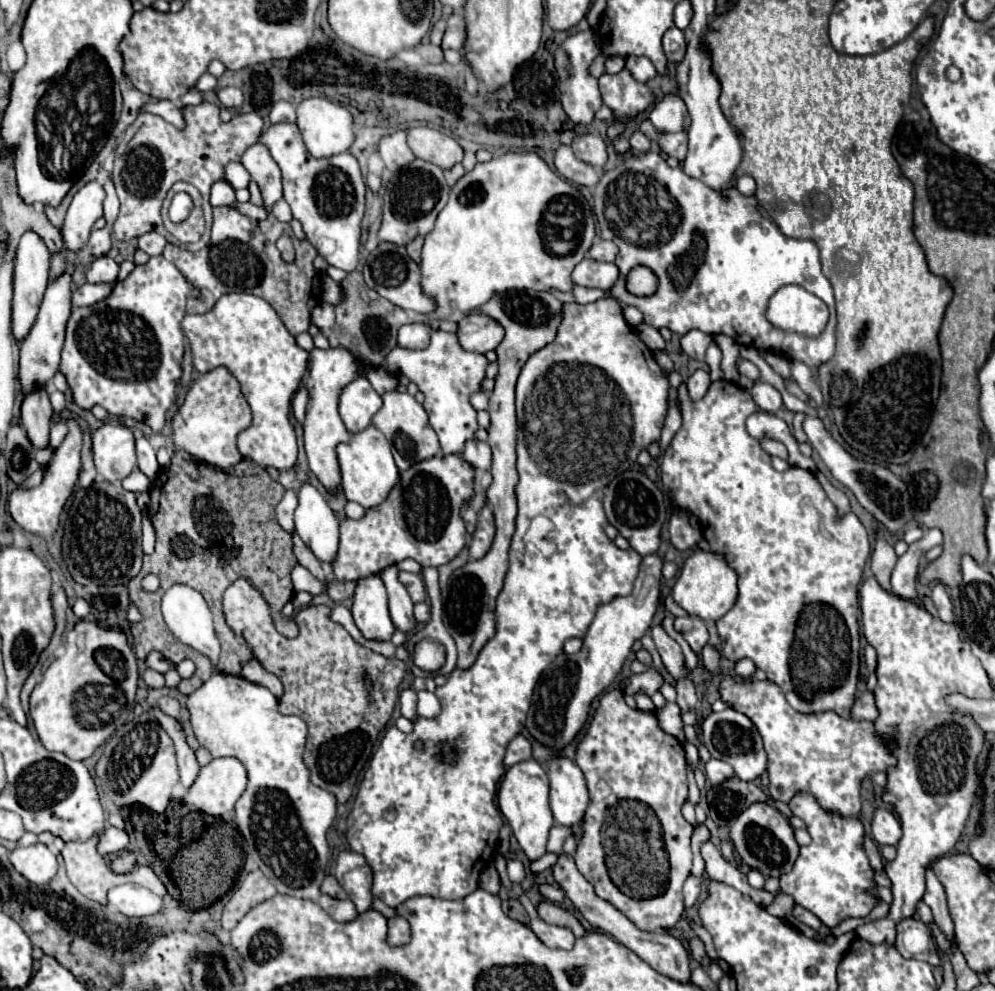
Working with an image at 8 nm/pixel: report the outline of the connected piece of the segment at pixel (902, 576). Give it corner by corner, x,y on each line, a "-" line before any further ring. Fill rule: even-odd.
928,529
922,539
912,543
908,551
898,559
898,565
892,573
892,591
902,597
902,599
912,599
916,597
916,573
918,573
918,561
920,557
942,543
942,533
940,529

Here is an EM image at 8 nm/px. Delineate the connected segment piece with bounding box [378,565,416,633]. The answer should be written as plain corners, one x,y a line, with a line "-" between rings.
390,565
386,567
386,571
378,573
380,579
384,581
386,589
388,589
388,605
390,605
390,617
396,625
396,629
400,631
412,631
416,627
416,621
412,617
412,599
406,591
406,587
400,583
398,579
398,567

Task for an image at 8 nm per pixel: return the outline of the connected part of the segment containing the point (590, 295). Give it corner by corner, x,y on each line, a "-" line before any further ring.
574,287
574,297
578,303
594,303
598,299
604,297
604,291
598,291
598,289
588,289
588,287

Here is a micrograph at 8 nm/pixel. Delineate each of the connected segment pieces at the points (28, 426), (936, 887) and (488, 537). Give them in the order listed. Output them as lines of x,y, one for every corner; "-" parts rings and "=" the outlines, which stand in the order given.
44,387
30,391
22,401
22,427
34,447
48,447
48,431
52,421
52,405
=
928,867
926,869
926,893
924,893
924,903
930,905
934,921
938,923
938,927
944,931
944,935
952,941
952,921
948,915
948,907
946,907
946,895
944,895
944,887
942,883
936,879
934,871
=
484,505
482,511
478,513
478,525
476,525
476,531
468,545
470,557
472,559
484,557
492,545
492,539
494,539
494,517
492,517
492,509
488,505

